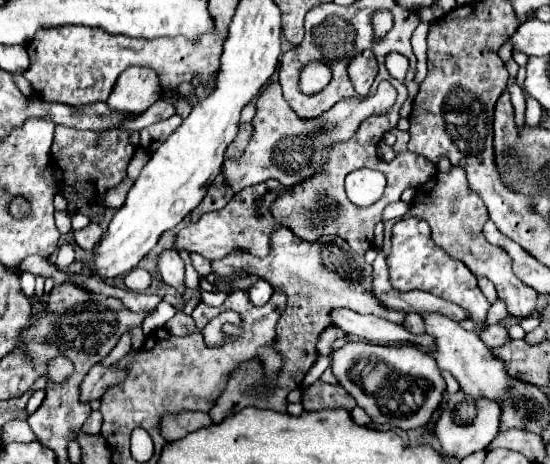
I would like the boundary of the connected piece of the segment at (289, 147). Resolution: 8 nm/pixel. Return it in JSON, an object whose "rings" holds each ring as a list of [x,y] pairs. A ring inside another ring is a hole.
{"rings":[[[383,80],[377,88],[375,96],[365,98],[345,98],[337,102],[333,108],[329,108],[321,118],[299,118],[291,106],[283,100],[279,82],[271,82],[265,86],[265,90],[259,94],[255,102],[255,118],[253,118],[253,138],[251,144],[245,148],[245,154],[241,160],[225,160],[223,174],[227,176],[229,184],[235,192],[261,184],[269,178],[275,178],[283,182],[285,186],[297,186],[309,180],[315,174],[325,172],[327,158],[333,150],[333,144],[345,142],[355,136],[359,124],[375,114],[385,114],[391,110],[391,106],[397,100],[397,90]]]}

